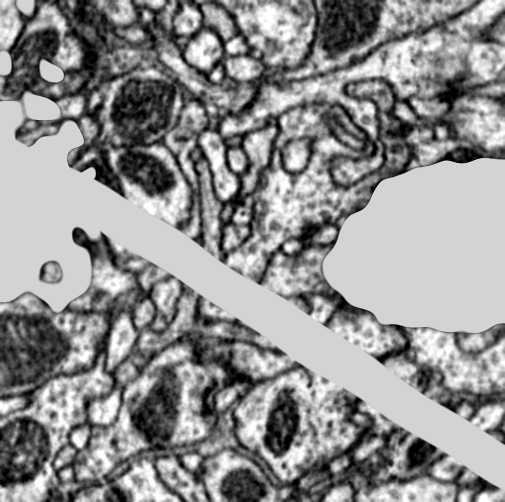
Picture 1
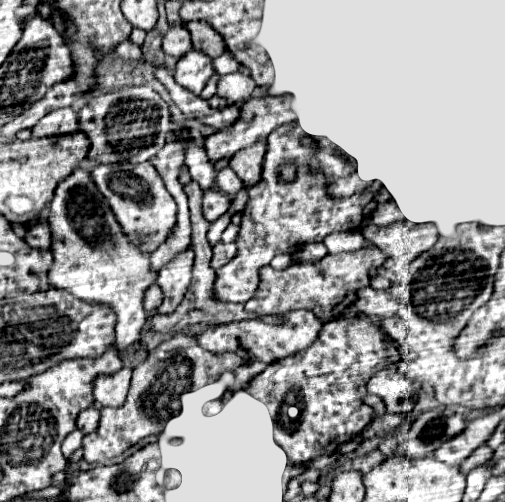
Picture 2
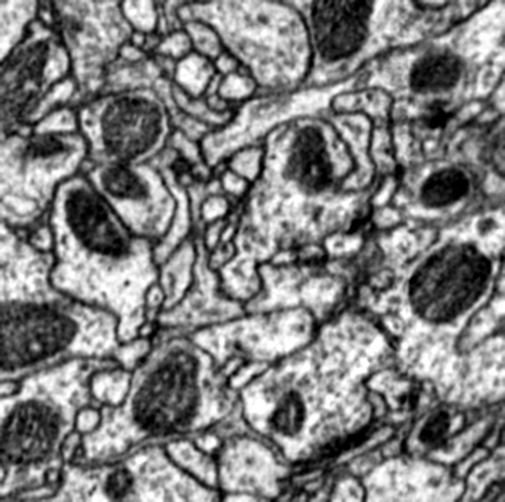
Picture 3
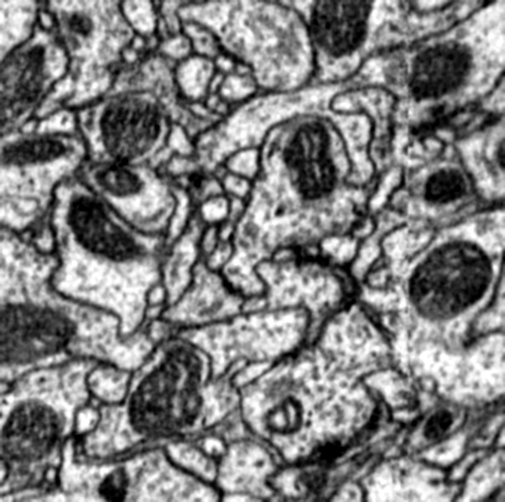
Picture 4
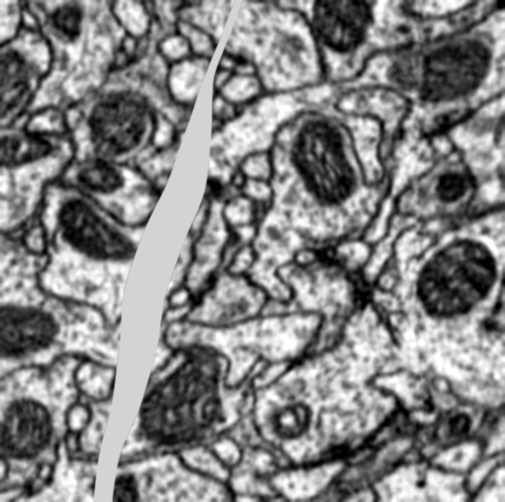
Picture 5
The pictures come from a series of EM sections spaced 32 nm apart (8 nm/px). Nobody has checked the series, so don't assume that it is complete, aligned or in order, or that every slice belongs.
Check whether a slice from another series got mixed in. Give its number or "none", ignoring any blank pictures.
none

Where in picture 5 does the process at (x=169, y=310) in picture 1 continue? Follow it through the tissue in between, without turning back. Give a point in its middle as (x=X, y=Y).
(x=209, y=250)

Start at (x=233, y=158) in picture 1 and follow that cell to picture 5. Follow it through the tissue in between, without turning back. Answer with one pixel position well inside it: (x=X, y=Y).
(x=257, y=190)

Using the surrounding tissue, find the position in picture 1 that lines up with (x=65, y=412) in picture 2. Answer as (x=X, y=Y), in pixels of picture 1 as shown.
(x=56, y=428)

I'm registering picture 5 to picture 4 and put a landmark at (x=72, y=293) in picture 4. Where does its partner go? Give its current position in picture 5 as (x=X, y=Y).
(x=57, y=290)

